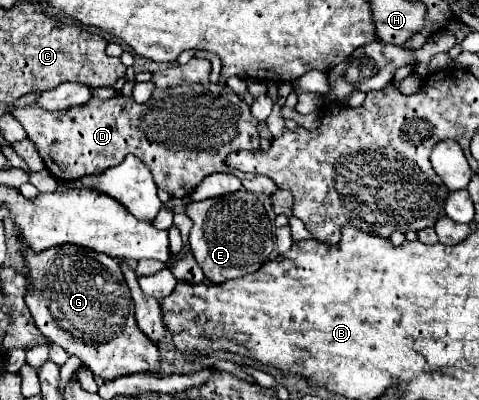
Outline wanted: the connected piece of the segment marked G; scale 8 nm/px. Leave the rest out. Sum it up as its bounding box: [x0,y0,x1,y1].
[18,236,160,380]

